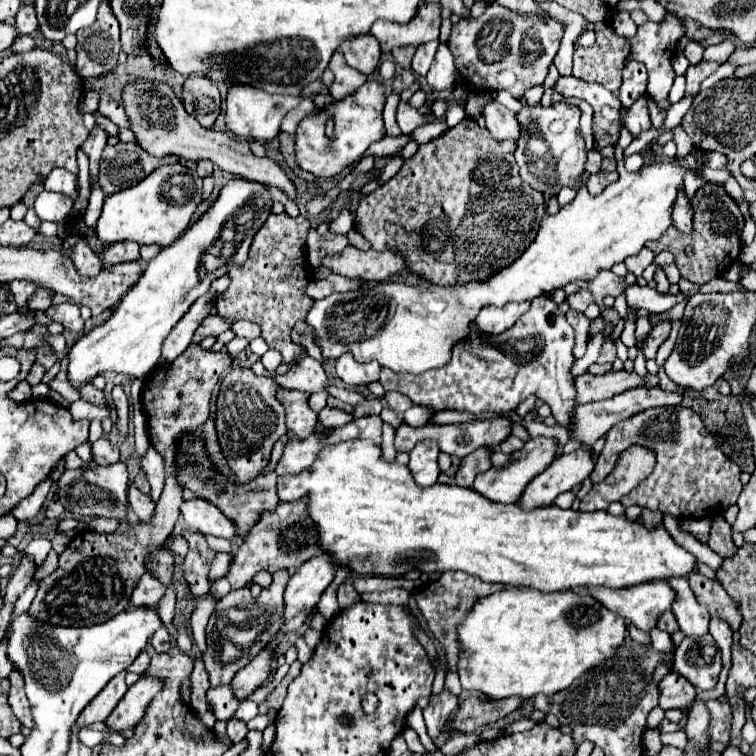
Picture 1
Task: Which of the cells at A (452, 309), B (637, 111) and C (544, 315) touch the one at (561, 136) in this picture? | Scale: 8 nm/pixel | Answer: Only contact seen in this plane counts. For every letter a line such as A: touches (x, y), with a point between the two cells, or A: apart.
A: touches (580, 182)
B: apart
C: apart

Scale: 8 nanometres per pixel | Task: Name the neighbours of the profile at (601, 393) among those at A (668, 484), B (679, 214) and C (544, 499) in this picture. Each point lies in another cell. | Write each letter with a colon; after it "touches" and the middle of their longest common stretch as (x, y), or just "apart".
A: apart
B: apart
C: apart

